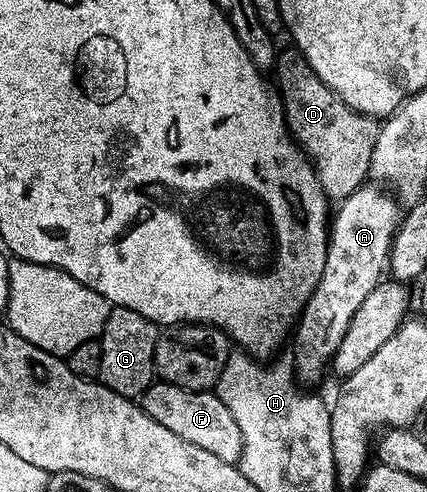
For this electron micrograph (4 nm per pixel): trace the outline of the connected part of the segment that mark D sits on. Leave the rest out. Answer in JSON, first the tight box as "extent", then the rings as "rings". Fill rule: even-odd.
{"extent":[276,47,381,202],"rings":[[[289,47],[286,53],[285,50],[278,52],[276,73],[276,88],[285,111],[285,124],[293,140],[313,165],[321,190],[330,202],[344,201],[366,184],[369,177],[371,153],[375,151],[375,139],[381,130],[378,118],[368,117],[343,103],[343,99],[339,99],[339,95],[335,95],[335,91],[311,71],[304,55],[295,47]]]}

